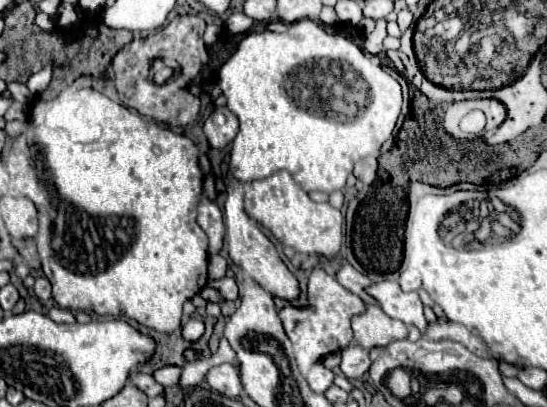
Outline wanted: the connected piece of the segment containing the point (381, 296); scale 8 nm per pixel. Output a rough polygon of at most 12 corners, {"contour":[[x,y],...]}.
{"contour":[[397,282],[367,288],[383,312],[425,334],[427,320],[417,292]]}

